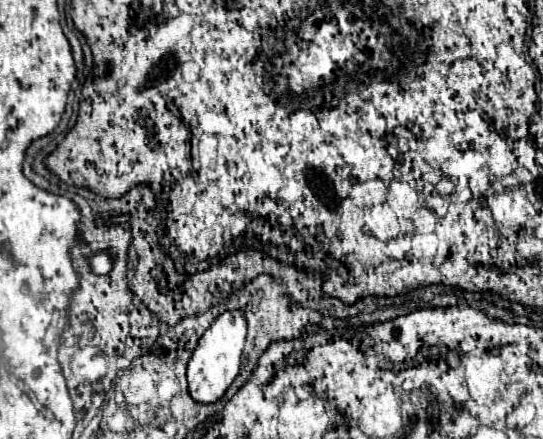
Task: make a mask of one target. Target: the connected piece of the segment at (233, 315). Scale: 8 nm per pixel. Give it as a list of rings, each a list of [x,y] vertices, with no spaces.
[[[227,310],[213,320],[213,324],[201,336],[187,366],[187,382],[189,382],[189,392],[193,400],[209,404],[219,400],[227,392],[227,388],[239,374],[245,336],[247,336],[247,322],[245,322],[243,310]]]

